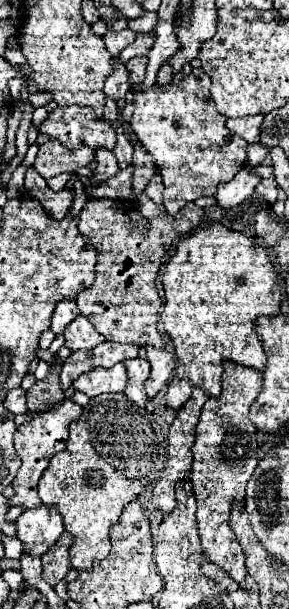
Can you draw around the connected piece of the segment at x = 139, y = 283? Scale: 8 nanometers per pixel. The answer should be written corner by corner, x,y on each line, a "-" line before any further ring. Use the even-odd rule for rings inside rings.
89,199
79,215
79,233
89,237
97,251
95,281
89,289
77,295
81,315
89,317
95,329
115,343
131,343
139,347
163,345
157,331
161,297
157,289
157,277
163,265
171,259
177,243
183,235
197,229
203,219
203,209
195,203
185,205
175,217
157,215
145,219
133,203
121,203
113,199

